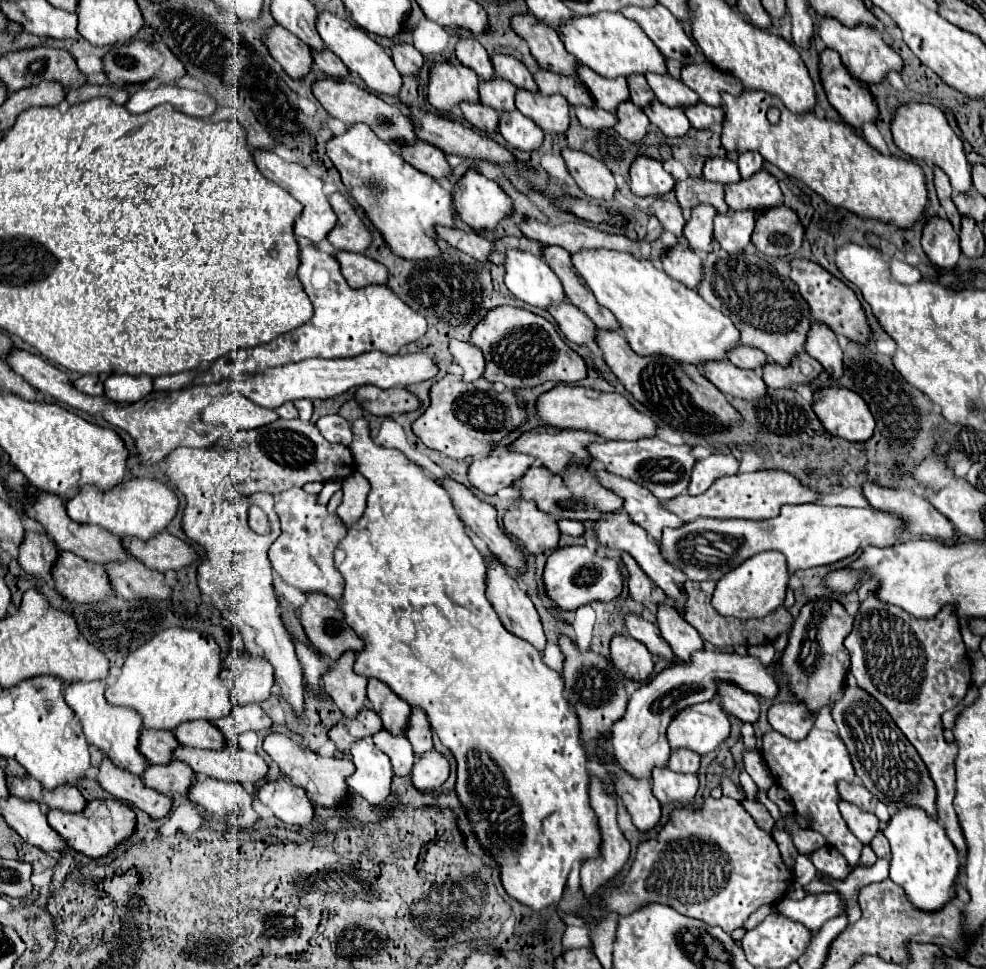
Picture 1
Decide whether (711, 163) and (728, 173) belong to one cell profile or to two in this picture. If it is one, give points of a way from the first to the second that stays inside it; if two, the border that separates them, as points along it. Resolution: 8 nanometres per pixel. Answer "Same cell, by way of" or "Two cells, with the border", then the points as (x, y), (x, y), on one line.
Same cell, by way of (725, 173)

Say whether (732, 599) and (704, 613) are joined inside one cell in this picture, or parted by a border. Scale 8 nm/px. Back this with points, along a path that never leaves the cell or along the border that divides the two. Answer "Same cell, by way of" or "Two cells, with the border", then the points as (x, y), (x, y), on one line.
Two cells, with the border (717, 581), (711, 603), (714, 610), (720, 616), (732, 617), (733, 619), (743, 621), (764, 619), (783, 606)

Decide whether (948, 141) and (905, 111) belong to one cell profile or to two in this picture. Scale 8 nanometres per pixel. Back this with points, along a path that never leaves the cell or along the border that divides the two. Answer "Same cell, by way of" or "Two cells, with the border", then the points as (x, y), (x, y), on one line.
Same cell, by way of (936, 120)

